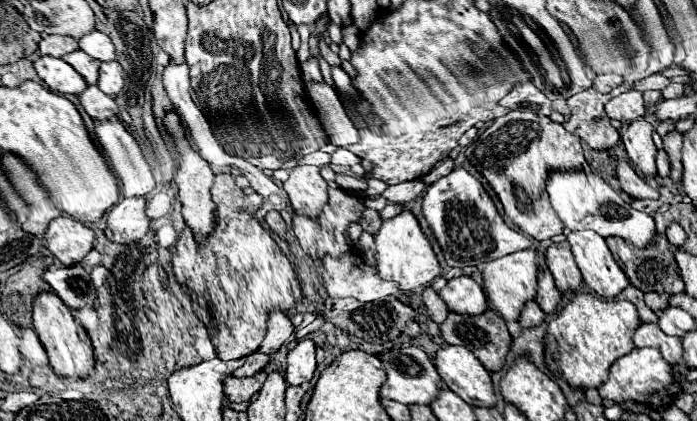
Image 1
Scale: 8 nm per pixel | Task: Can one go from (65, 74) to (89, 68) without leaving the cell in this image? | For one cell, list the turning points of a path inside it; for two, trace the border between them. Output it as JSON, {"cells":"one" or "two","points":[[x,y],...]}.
{"cells":"two","points":[[63,58],[63,61],[66,61],[79,75],[83,76],[88,85]]}

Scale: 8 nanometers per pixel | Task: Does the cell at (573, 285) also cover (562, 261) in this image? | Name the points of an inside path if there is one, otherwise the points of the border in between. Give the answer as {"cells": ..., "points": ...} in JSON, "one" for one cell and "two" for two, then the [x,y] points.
{"cells":"one","points":[[568,273]]}

